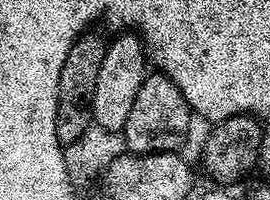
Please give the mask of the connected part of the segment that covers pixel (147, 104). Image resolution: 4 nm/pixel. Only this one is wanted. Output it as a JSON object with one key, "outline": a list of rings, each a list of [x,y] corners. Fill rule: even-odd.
{"outline":[[[151,71],[140,86],[128,120],[121,130],[125,147],[140,156],[153,152],[178,152],[190,132],[190,116],[192,110],[184,94],[180,94],[176,82],[163,72]]]}

